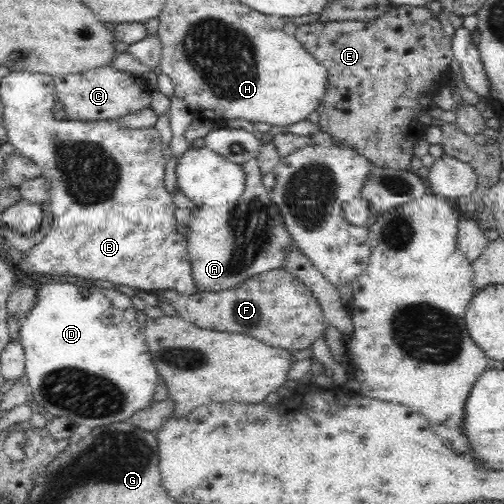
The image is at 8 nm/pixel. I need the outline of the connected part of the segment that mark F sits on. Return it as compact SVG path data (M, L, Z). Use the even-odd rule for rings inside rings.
M282 269L267 270L244 280L236 288L178 294L167 290L160 298L176 309L177 316L203 329L247 334L270 346L302 350L325 332L328 322L314 293L297 277Z

